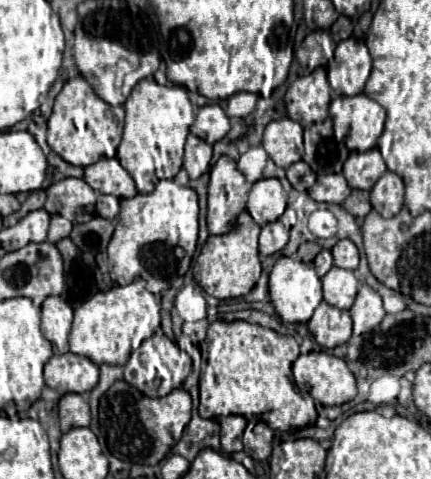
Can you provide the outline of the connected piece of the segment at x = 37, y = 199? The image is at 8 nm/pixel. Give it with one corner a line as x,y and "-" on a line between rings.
42,189
40,191
32,191
30,197
22,205
22,215
30,213
30,211
36,211
36,209
42,209
44,201
46,201
46,191
42,191

